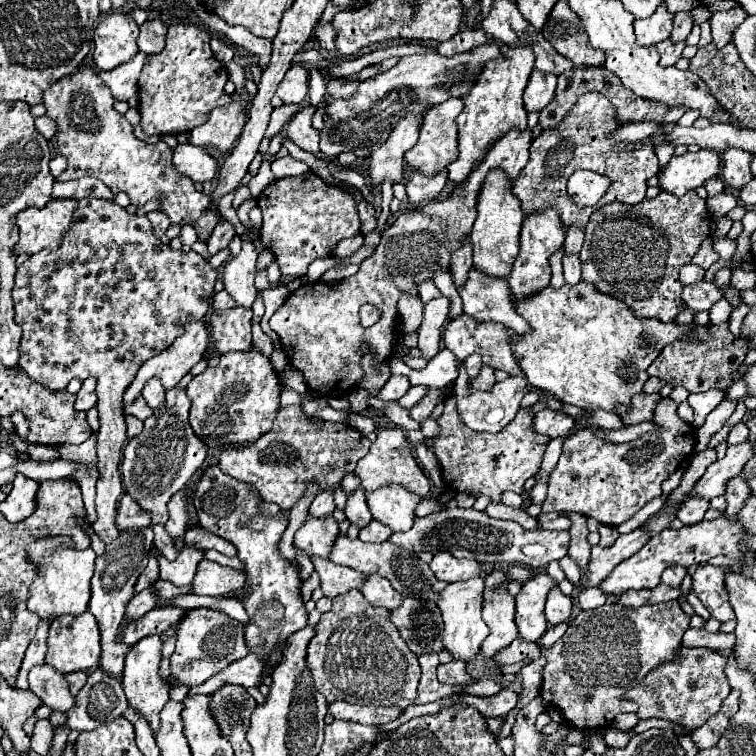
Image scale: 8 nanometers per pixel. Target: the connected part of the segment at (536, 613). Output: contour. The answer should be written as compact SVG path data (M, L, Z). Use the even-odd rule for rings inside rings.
M538 573L530 577L516 595L516 625L520 637L524 637L526 641L538 641L548 629L544 617L544 603L548 593L556 585L558 583L548 573Z

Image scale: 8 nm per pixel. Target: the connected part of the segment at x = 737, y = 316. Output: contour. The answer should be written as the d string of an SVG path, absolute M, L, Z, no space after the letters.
M742 302L735 310L732 311L729 319L729 329L731 333L734 335L734 337L742 337L742 322L749 311L750 308L744 302Z

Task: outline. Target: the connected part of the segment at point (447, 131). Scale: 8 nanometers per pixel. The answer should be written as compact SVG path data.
M458 97L458 99L448 99L448 101L440 103L438 107L430 109L426 113L422 129L420 129L420 139L406 153L406 157L404 157L406 163L412 169L416 169L416 171L420 171L420 173L424 173L428 177L434 177L434 175L438 175L442 169L446 169L458 157L458 127L456 127L456 117L460 115L462 107L464 107L464 101L462 101L462 97Z

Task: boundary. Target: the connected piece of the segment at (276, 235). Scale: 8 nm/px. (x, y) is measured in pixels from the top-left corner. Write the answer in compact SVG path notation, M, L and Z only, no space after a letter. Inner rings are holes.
M308 171L296 177L282 177L268 183L258 199L264 213L260 239L280 265L282 275L302 277L314 259L328 257L330 249L344 237L360 233L360 219L352 193L324 183L316 173Z

